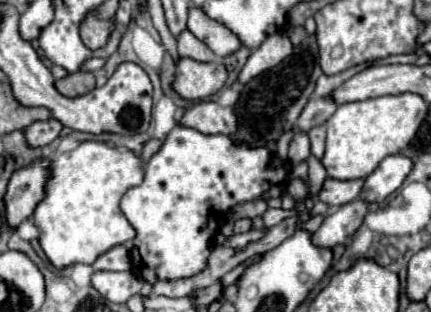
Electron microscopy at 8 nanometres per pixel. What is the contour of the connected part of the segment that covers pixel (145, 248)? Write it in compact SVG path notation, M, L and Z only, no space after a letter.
M177 124L163 140L159 152L147 162L145 178L141 186L125 192L121 200L121 212L135 228L131 252L131 270L147 284L159 280L183 280L191 278L207 268L207 258L213 248L213 216L215 230L225 224L227 214L237 204L281 198L289 182L289 164L277 156L277 142L267 144L267 148L247 148L247 144L235 144L229 136L207 136L193 128L183 128Z

